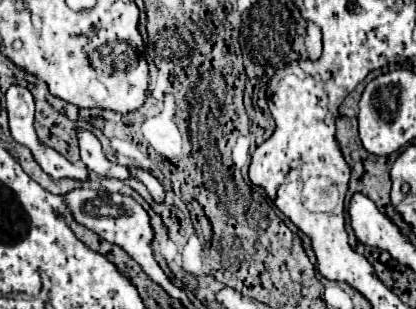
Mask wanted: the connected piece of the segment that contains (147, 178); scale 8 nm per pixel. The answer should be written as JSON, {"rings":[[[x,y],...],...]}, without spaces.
{"rings":[[[132,168],[132,170],[134,170],[134,178],[140,180],[140,182],[148,188],[148,192],[154,196],[154,200],[156,200],[156,202],[162,202],[162,200],[164,200],[162,184],[160,184],[150,172],[146,172],[146,170],[142,170],[142,168]]]}

